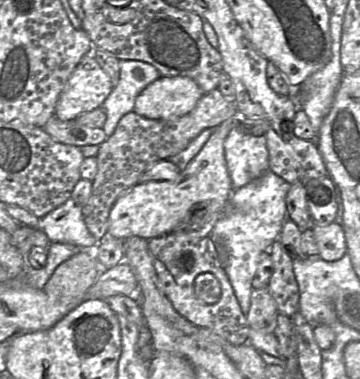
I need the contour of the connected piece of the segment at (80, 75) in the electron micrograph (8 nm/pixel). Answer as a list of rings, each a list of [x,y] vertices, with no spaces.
[[[86,55],[65,83],[56,103],[55,116],[61,121],[69,121],[100,108],[113,88],[94,57]]]

